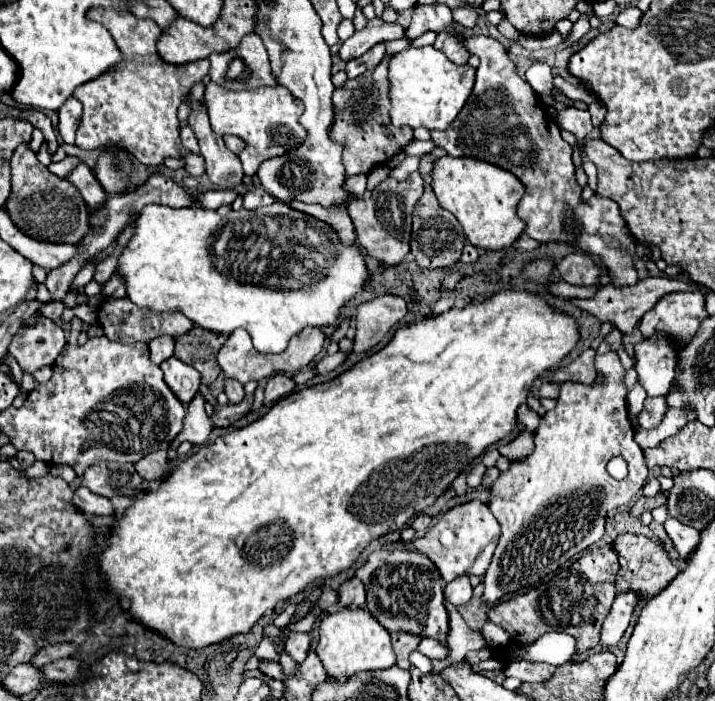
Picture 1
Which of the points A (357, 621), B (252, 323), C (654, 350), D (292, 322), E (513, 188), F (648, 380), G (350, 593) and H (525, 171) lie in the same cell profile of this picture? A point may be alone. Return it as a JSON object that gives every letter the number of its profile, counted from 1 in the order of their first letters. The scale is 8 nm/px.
{"A":1,"B":2,"C":3,"D":2,"E":4,"F":3,"G":5,"H":6}

